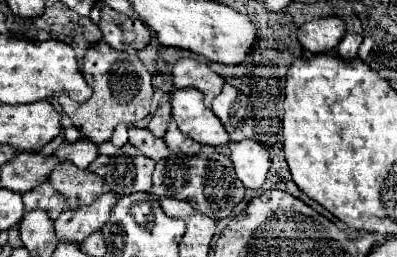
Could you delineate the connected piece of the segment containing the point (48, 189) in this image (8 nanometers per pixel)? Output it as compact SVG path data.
M46 180L44 184L40 184L40 188L32 188L32 192L24 192L22 198L24 198L26 210L34 210L34 208L46 210L52 220L56 220L58 214L68 208L64 196L60 196L60 192L56 192L52 188L50 180Z

